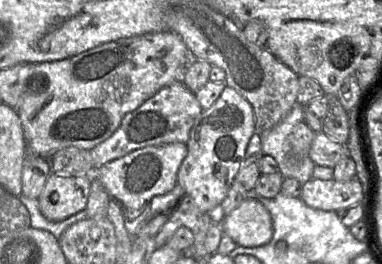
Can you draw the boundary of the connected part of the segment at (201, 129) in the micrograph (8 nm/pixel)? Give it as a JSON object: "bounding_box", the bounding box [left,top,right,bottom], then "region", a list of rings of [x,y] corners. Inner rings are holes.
{"bounding_box":[177,85,255,213],"region":[[[227,85],[216,102],[210,108],[202,110],[195,120],[187,142],[188,153],[180,165],[177,183],[202,212],[209,213],[220,206],[227,196],[255,132],[252,105]]]}

